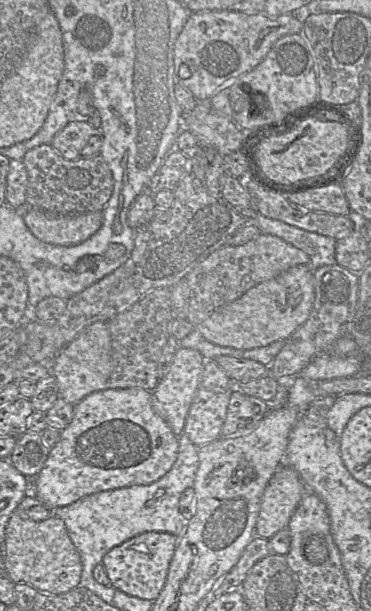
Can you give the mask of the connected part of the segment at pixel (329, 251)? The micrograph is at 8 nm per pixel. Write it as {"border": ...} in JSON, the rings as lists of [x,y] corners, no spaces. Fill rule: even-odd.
{"border":[[[260,214],[246,218],[244,226],[250,225],[257,227],[261,233],[277,236],[305,252],[312,270],[336,263],[336,239],[332,237],[306,231]]]}

